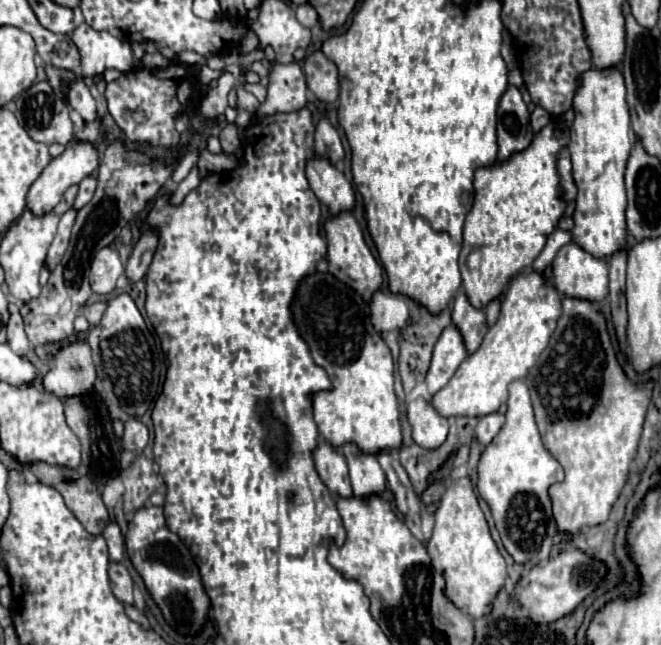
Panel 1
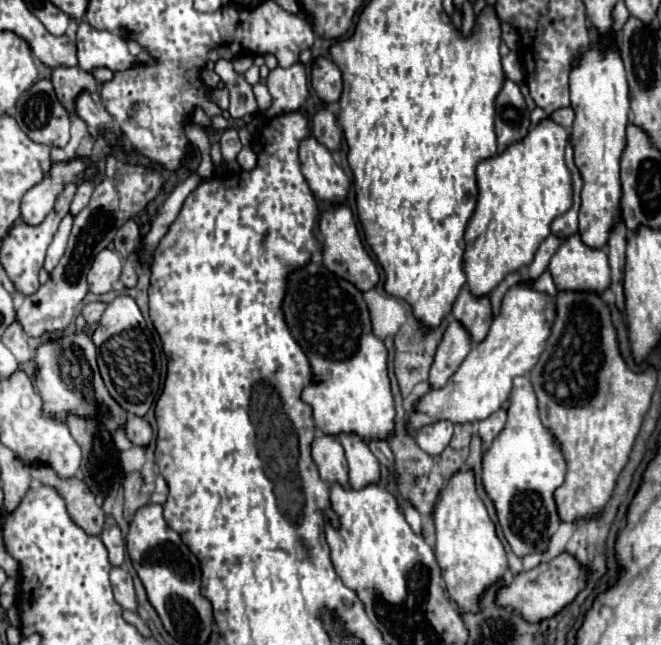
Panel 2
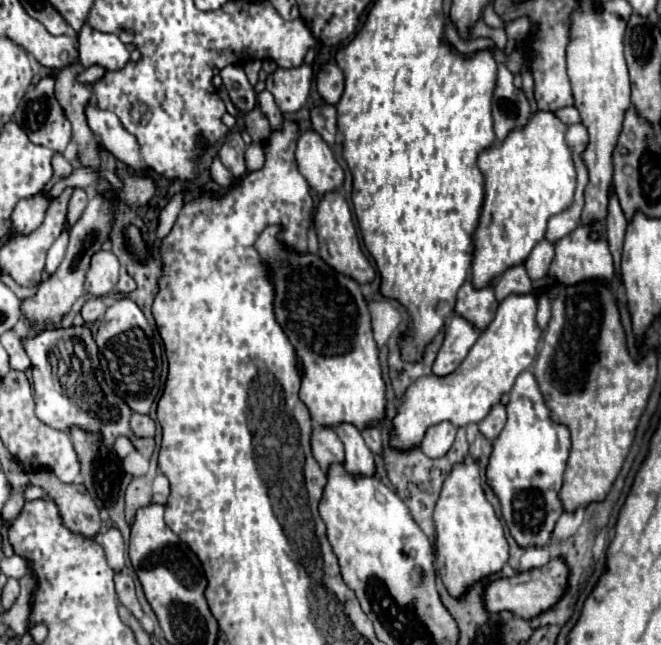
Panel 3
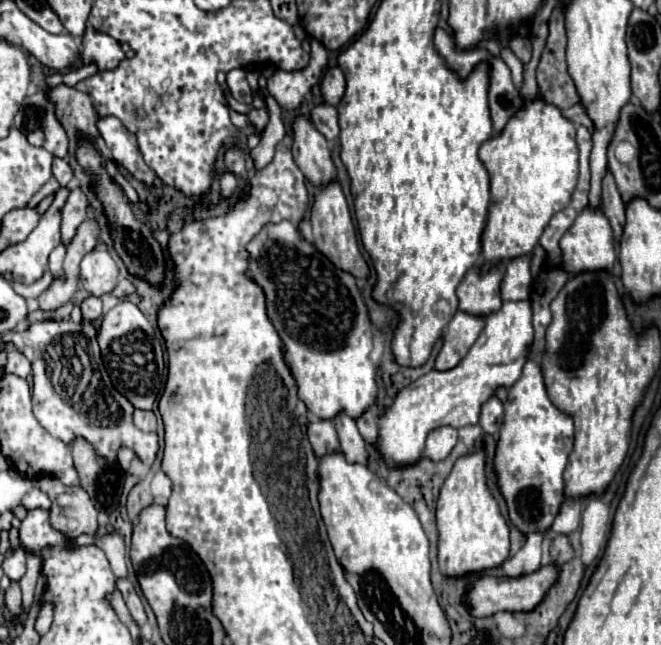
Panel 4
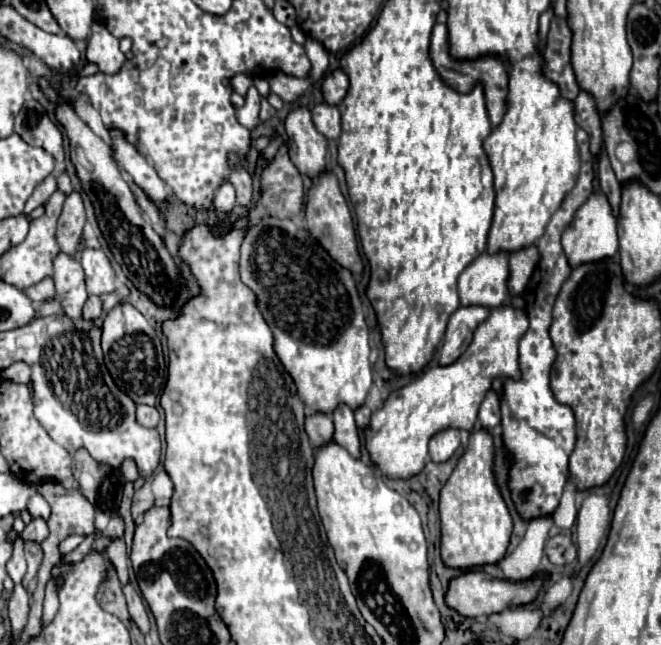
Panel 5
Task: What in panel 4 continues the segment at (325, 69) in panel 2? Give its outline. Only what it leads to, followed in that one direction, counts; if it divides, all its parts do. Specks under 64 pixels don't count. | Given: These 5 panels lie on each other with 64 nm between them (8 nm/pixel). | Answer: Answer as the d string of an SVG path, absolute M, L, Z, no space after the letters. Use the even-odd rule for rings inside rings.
M338 66L334 68L328 68L322 76L322 82L320 82L320 90L322 90L322 96L328 104L332 106L338 106L340 98L344 96L344 90L346 90L346 80L344 80L344 74Z

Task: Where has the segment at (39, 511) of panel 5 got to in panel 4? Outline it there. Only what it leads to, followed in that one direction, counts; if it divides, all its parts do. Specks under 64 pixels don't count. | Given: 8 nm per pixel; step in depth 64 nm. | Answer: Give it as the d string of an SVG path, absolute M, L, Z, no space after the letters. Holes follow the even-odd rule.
M32 488L28 494L24 494L22 504L24 504L24 508L50 508L48 496L38 488Z

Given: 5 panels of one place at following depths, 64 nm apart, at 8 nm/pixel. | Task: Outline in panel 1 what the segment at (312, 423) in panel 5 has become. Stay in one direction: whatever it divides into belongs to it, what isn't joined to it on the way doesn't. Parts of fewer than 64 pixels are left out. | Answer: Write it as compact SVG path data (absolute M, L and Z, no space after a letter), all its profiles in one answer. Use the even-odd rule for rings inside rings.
M320 442L318 448L314 450L314 462L322 482L334 496L340 494L340 498L352 498L348 466L340 450L330 446L328 442Z

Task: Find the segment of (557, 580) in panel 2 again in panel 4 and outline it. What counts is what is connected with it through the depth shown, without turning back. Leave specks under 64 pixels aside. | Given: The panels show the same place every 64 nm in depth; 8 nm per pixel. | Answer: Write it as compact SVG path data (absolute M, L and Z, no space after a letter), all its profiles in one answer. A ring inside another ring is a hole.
M548 564L542 566L540 570L532 572L532 574L524 574L518 578L494 578L494 576L482 576L476 580L476 584L470 588L470 592L466 594L468 606L472 616L492 616L496 612L508 610L508 612L532 612L546 596L546 592L556 584L558 580L558 566L556 564Z

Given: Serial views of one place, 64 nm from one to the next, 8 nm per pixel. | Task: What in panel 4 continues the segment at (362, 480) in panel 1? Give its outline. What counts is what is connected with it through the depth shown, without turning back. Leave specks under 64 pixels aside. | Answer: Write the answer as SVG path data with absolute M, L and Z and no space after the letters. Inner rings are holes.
M338 414L334 420L334 428L338 432L340 438L340 450L344 454L344 458L348 458L348 462L360 462L360 464L368 464L368 450L366 450L366 442L360 436L356 422L346 416L346 414Z

